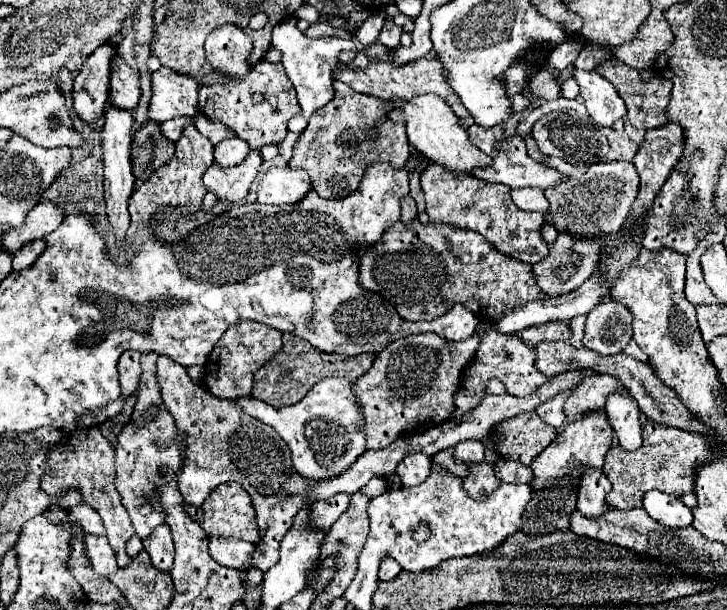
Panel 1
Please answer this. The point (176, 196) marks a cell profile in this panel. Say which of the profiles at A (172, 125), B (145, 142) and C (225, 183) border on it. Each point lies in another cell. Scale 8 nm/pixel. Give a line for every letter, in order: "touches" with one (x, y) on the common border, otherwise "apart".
A: touches (184, 129)
B: touches (158, 167)
C: touches (204, 174)

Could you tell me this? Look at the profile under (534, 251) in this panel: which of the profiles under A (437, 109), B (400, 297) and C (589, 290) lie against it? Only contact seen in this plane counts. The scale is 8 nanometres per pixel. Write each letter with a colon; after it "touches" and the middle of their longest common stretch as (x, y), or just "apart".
A: touches (449, 170)
B: touches (484, 238)
C: apart

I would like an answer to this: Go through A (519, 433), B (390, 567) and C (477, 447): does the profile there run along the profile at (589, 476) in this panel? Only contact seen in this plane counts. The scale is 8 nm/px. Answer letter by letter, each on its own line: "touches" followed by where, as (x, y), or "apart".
A: apart
B: apart
C: apart

